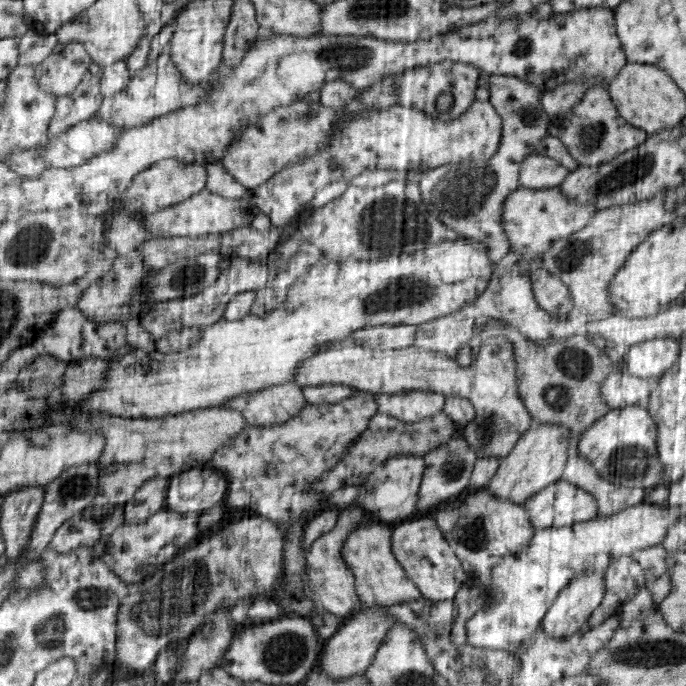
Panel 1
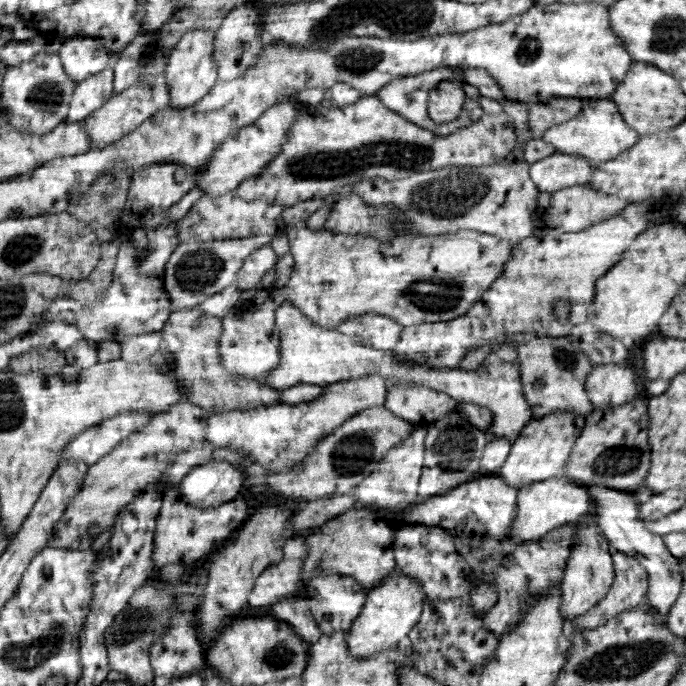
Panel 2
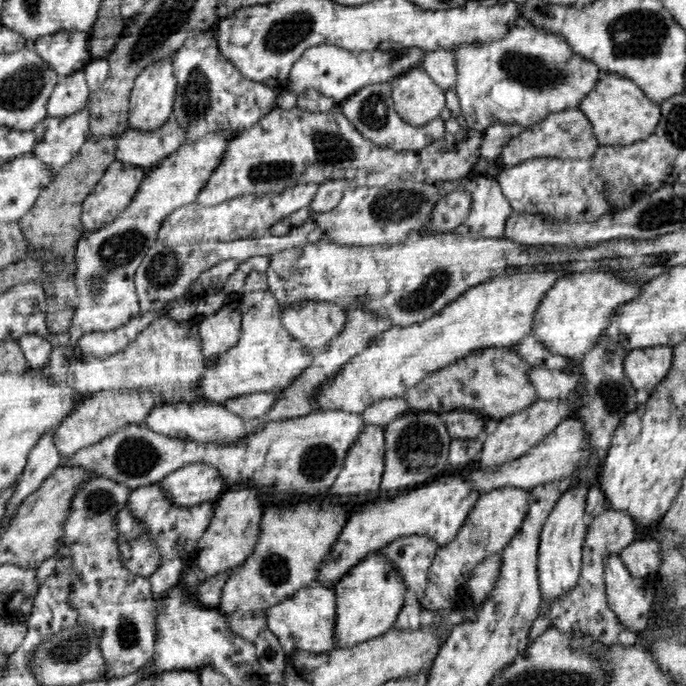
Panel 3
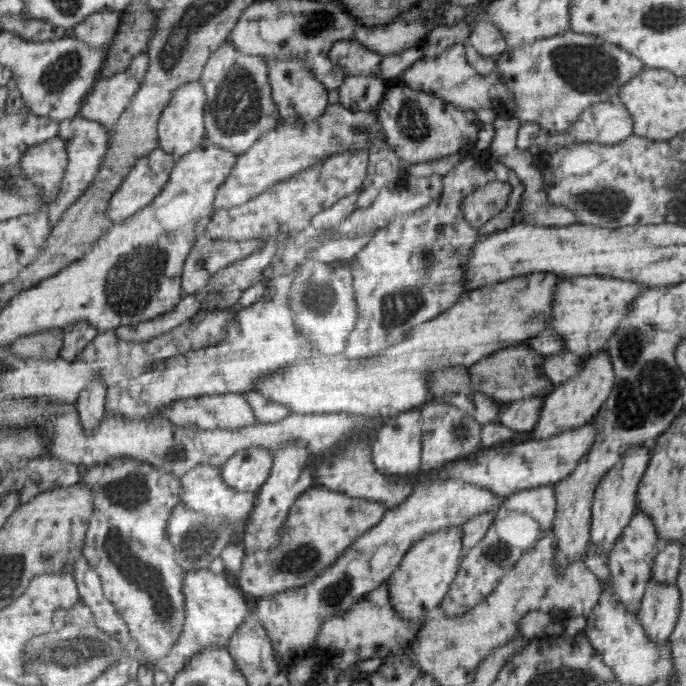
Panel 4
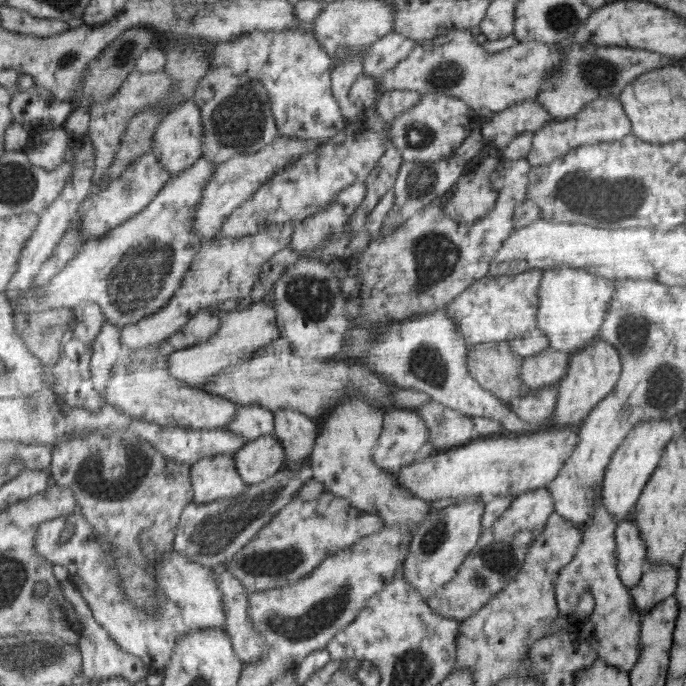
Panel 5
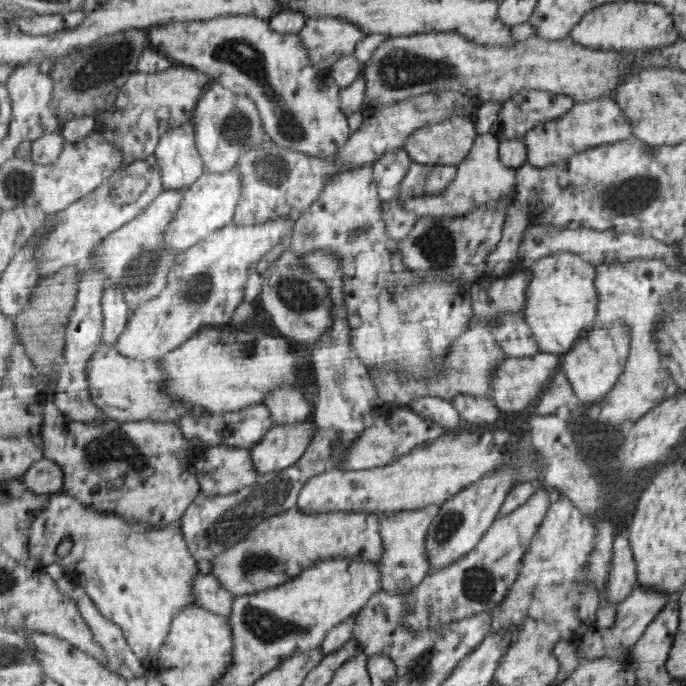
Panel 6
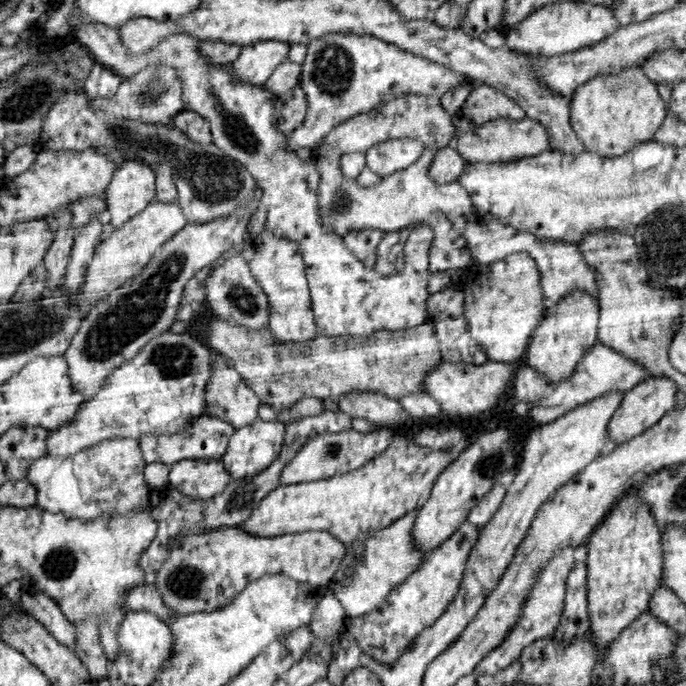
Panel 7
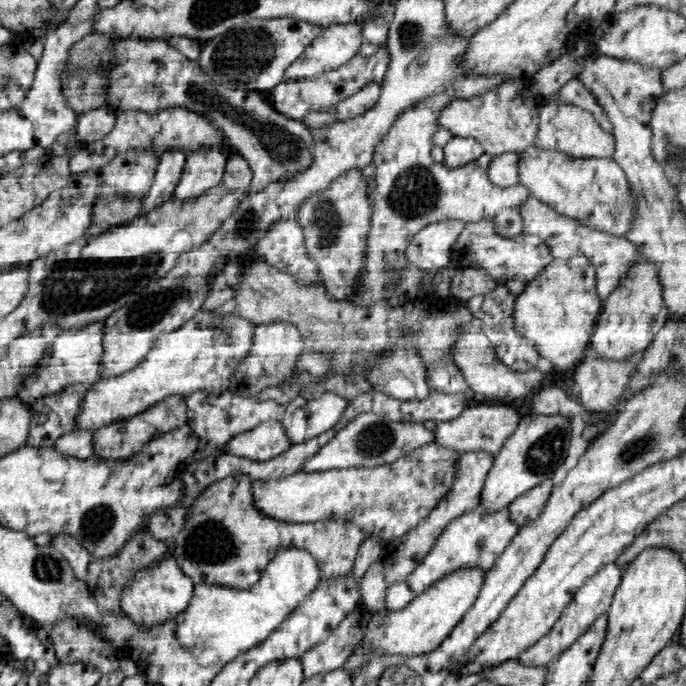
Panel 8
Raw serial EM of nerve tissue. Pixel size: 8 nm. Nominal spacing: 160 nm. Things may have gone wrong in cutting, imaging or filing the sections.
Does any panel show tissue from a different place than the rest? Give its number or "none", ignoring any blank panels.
none

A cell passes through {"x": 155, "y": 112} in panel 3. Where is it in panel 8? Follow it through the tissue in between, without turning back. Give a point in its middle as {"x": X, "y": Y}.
{"x": 205, "y": 168}

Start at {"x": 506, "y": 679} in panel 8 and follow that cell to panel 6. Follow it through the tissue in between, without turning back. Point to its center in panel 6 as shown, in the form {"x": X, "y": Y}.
{"x": 636, "y": 612}

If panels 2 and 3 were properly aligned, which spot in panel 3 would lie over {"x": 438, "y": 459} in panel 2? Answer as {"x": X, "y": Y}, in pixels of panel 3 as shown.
{"x": 401, "y": 466}

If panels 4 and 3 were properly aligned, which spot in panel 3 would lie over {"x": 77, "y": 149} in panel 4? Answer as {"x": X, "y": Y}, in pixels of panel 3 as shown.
{"x": 43, "y": 154}

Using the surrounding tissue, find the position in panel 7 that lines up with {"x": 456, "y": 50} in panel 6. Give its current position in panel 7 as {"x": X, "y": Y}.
{"x": 403, "y": 59}

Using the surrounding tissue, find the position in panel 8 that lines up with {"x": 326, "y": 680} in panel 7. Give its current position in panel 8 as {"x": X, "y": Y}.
{"x": 348, "y": 663}

